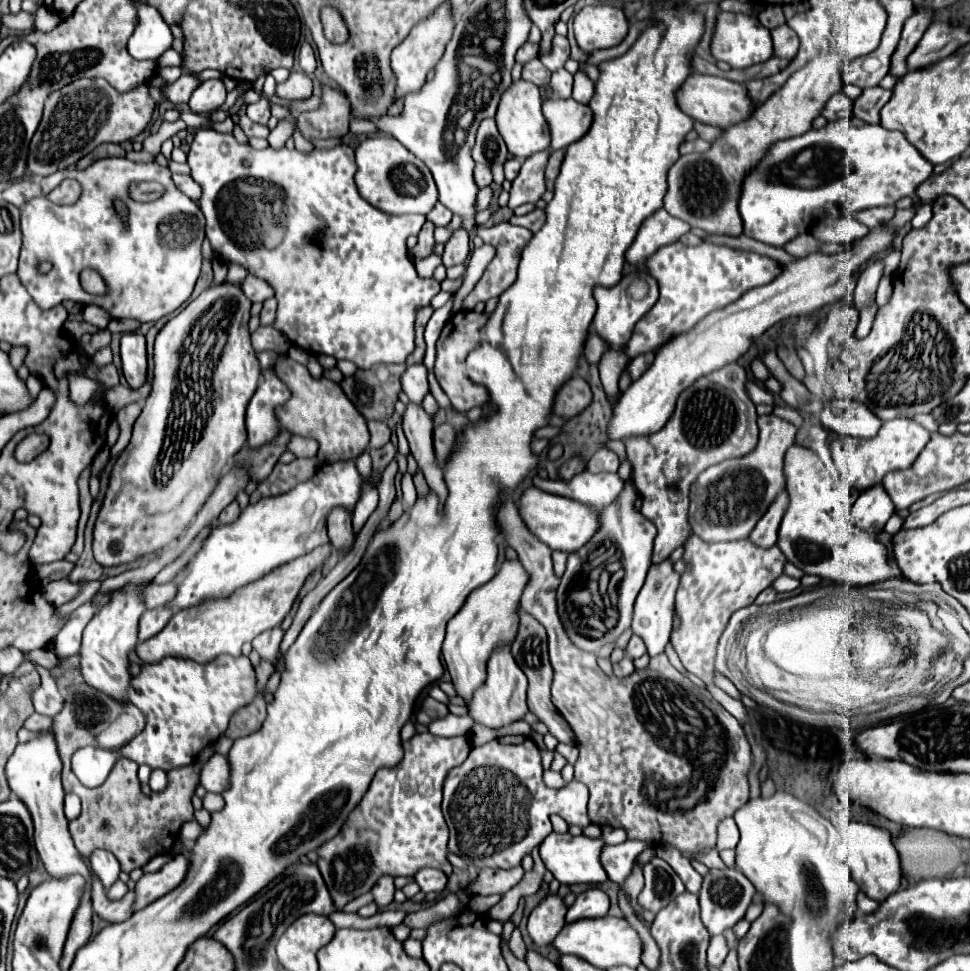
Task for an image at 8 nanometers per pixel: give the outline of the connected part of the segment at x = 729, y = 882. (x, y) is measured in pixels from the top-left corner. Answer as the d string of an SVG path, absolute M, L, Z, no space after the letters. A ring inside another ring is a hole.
M712 868L702 882L702 890L700 890L700 908L702 908L702 922L708 928L708 932L714 934L722 934L724 930L732 928L738 920L744 918L746 908L752 904L752 896L754 896L756 888L752 886L752 882L738 870L734 868L724 868L724 870L716 870Z

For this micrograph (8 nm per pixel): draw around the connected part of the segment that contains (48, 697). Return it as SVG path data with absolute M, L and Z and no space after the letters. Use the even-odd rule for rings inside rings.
M38 668L40 676L42 676L42 684L34 690L32 700L34 700L34 708L38 714L42 716L56 716L62 710L62 694L54 682L54 678L50 676L50 670L46 668Z

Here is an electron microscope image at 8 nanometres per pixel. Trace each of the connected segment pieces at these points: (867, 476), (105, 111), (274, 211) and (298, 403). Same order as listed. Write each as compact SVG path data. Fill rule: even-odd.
M896 418L890 422L884 422L880 432L874 438L868 438L868 440L836 438L830 444L830 452L832 452L832 460L838 472L842 472L844 478L854 480L852 486L856 490L866 490L880 484L888 472L906 470L910 464L914 464L914 460L924 450L928 440L930 440L930 434L920 424L908 418Z
M80 78L60 90L54 90L44 102L42 122L30 142L28 174L48 176L56 170L74 166L82 156L104 142L122 144L136 138L148 126L154 108L156 100L150 96L146 84L138 84L128 92L118 92L106 80Z
M200 128L190 144L190 152L188 152L188 164L192 168L192 178L202 186L202 198L200 198L200 210L206 216L206 236L210 238L210 244L216 252L220 252L222 256L226 256L230 262L236 262L244 268L248 268L250 274L260 276L262 280L266 280L274 292L276 292L276 300L278 300L278 312L276 312L276 322L274 328L284 332L292 342L296 342L298 346L316 352L316 354L330 354L336 360L352 360L356 362L356 366L360 370L368 370L374 364L402 364L406 362L406 358L414 352L414 320L416 320L416 312L424 306L430 304L430 300L440 292L440 284L434 278L420 278L414 270L414 262L408 256L408 248L406 248L406 238L412 234L418 234L422 224L426 222L424 216L420 214L402 214L402 216L392 216L392 214L384 214L376 208L372 208L360 194L354 182L354 174L356 174L356 160L354 160L354 150L350 146L336 146L332 150L314 150L312 154L302 154L298 150L288 150L288 148L266 148L266 150L254 150L252 146L244 146L238 144L234 136L228 134L220 134L216 130L210 128ZM258 212L260 216L272 216L272 218L264 218L264 222L258 220Z
M278 358L274 364L274 372L292 392L288 404L276 408L278 422L294 434L316 438L320 444L318 458L322 462L354 460L368 448L370 434L366 428L366 420L364 416L360 416L360 412L356 412L354 404L344 396L342 388L336 382L328 378L312 378L306 366L290 358Z

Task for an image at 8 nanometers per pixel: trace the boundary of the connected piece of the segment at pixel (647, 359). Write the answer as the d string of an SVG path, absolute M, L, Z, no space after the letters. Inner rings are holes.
M644 354L644 356L636 356L634 360L632 360L632 364L630 364L630 376L632 376L632 380L638 380L646 370L648 370L648 366L652 364L652 360L654 360L654 354Z

